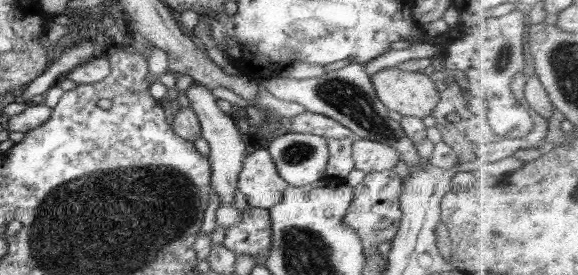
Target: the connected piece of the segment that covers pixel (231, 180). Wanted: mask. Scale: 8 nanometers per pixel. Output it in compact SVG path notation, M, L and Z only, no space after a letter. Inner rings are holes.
M193 83L186 89L186 96L192 111L197 115L201 127L201 137L208 141L210 153L207 156L210 166L211 187L214 193L219 195L219 208L216 210L216 223L225 229L237 225L241 220L241 211L235 207L235 192L237 191L237 180L239 172L243 167L245 156L247 156L247 137L237 127L236 118L225 115L217 105L217 98L212 94L212 89Z

